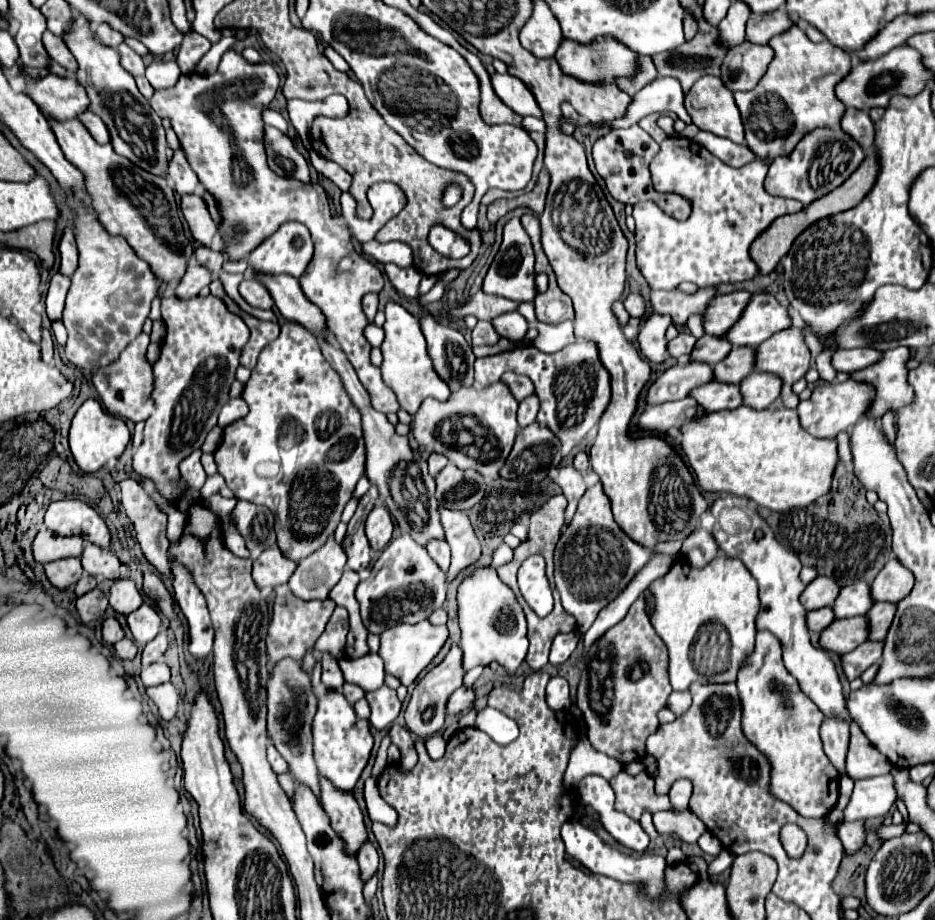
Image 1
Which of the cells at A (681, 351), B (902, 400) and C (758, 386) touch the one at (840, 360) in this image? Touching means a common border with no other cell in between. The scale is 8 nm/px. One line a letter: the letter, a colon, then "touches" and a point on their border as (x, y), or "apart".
A: apart
B: touches (869, 365)
C: apart

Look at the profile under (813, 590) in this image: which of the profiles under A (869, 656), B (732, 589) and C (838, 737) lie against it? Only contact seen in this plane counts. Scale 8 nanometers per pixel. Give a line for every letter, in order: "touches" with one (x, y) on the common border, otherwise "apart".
A: apart
B: apart
C: apart

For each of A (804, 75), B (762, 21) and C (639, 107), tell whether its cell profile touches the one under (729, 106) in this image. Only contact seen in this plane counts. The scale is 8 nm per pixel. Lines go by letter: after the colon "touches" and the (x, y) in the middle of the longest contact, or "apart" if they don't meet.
A: touches (740, 118)
B: apart
C: touches (685, 108)

